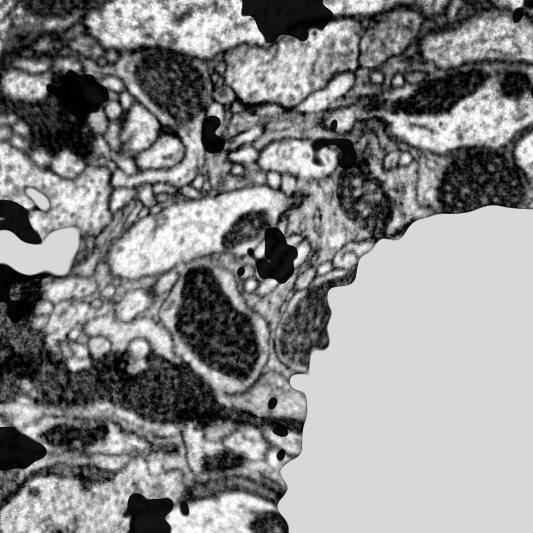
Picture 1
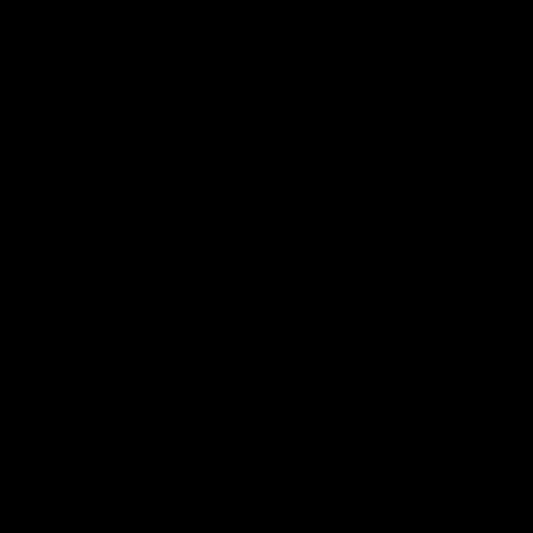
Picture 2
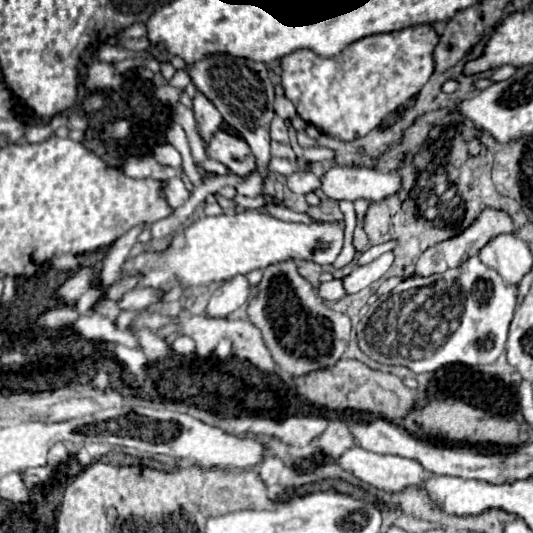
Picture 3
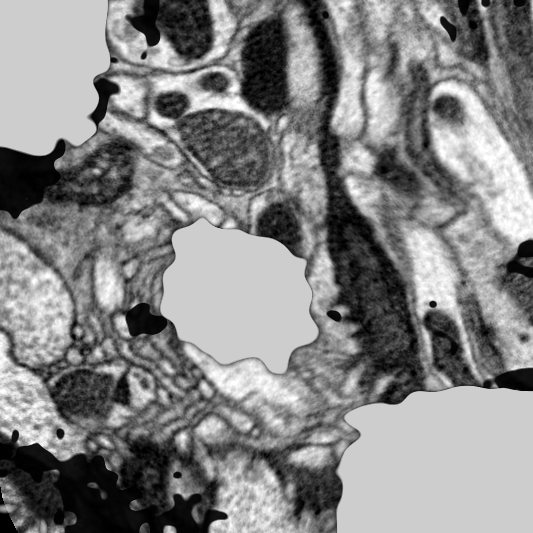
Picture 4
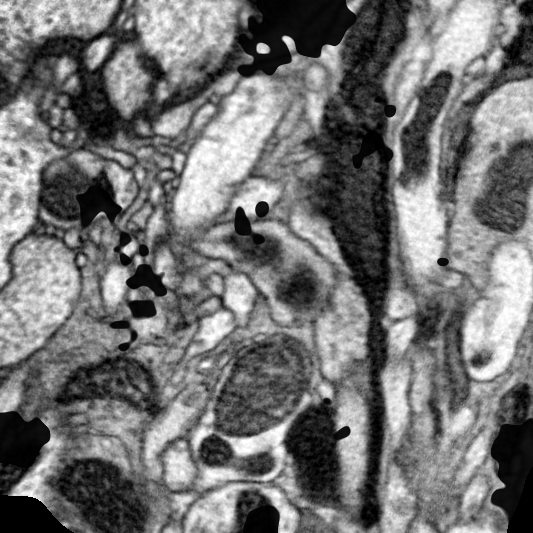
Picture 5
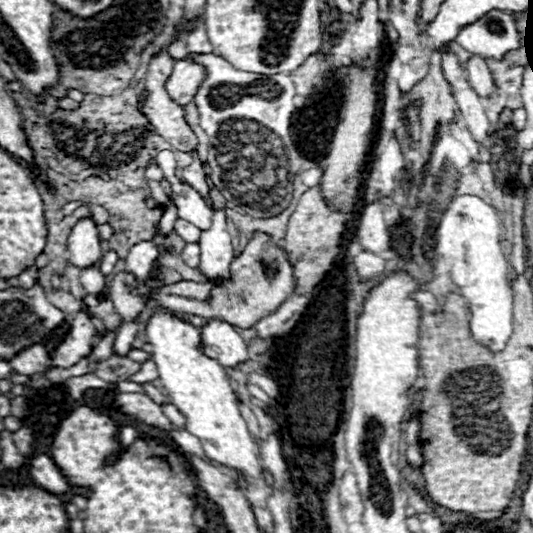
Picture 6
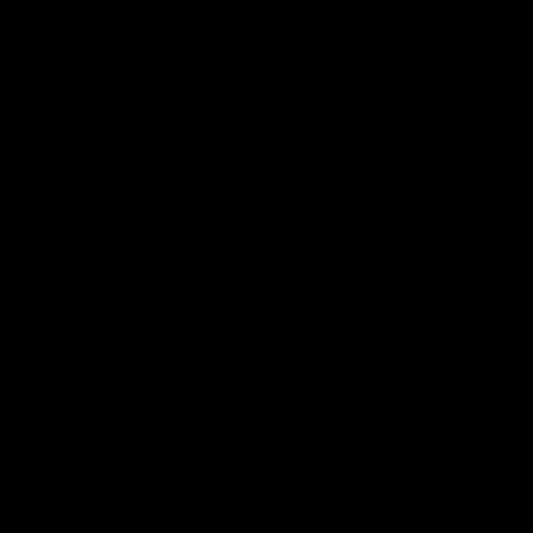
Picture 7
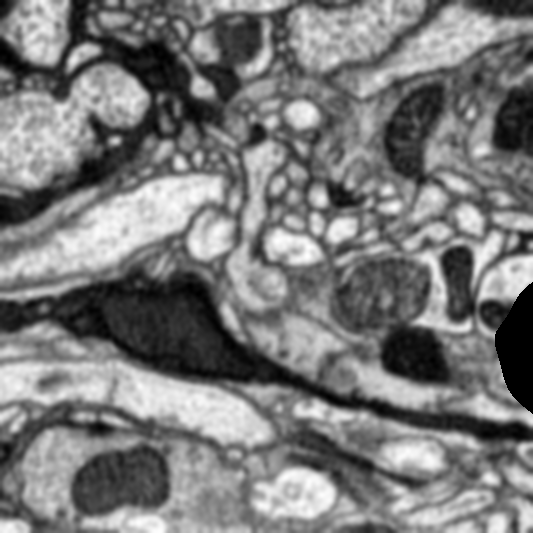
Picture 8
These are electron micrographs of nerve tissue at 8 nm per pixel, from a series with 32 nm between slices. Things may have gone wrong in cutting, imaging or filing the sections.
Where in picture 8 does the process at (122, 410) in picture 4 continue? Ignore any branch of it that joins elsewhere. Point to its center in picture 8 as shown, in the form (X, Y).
(205, 47)

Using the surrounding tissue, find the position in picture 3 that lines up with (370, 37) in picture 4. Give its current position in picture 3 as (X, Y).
(444, 479)

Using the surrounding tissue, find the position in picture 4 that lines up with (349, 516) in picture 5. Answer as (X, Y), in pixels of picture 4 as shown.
(285, 1)

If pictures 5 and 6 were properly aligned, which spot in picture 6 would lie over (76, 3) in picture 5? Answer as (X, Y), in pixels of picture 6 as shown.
(19, 522)

